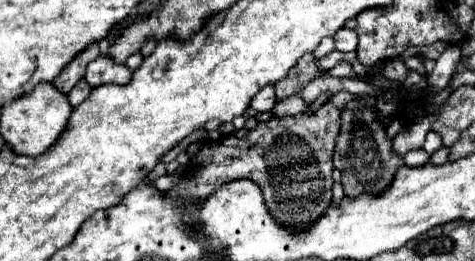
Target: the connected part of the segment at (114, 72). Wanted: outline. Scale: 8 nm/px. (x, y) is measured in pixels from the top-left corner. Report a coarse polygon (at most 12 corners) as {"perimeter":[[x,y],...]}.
{"perimeter":[[102,54],[88,64],[86,82],[128,84],[132,72]]}

